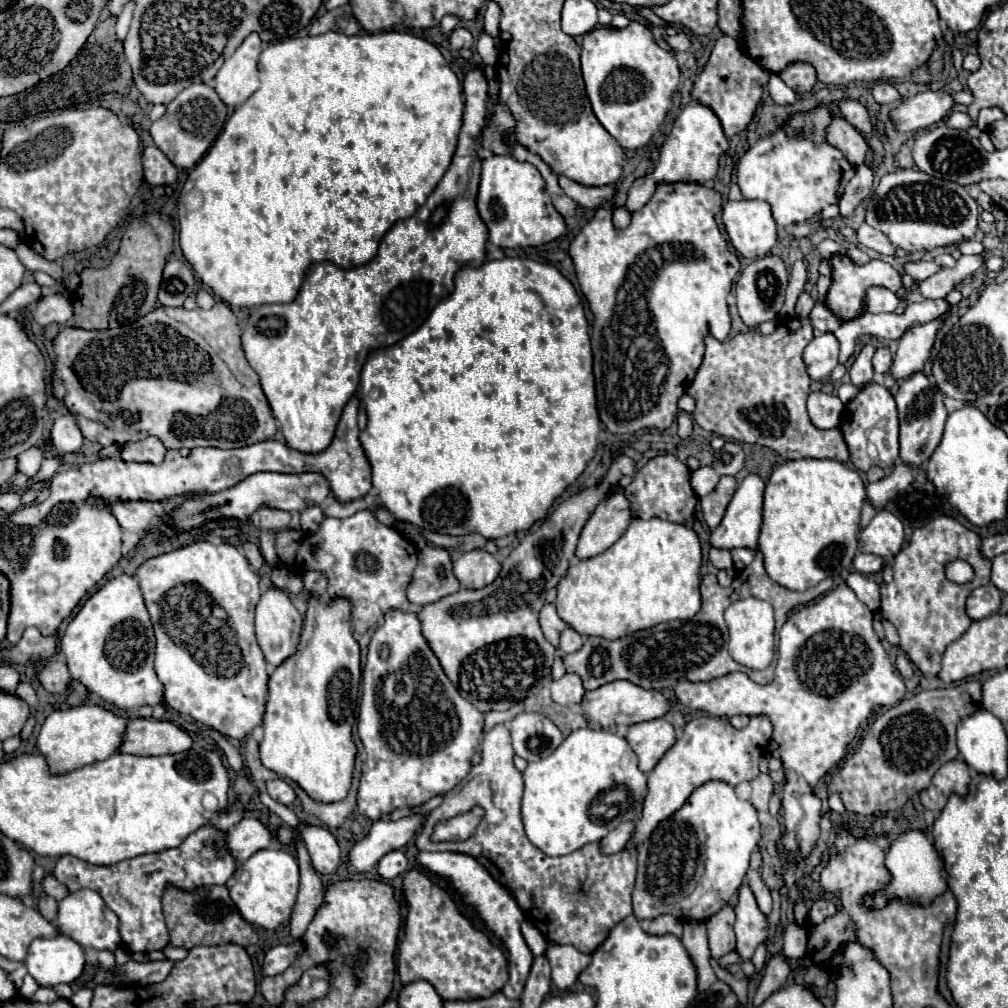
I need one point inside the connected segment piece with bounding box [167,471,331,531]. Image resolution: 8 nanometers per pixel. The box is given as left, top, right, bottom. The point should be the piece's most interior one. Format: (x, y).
(289, 491)

